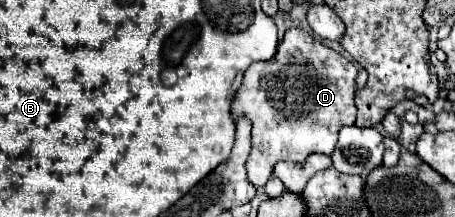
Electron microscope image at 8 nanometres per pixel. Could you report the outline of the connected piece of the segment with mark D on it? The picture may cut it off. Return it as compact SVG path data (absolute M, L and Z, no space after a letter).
M302 28L286 30L274 58L256 62L246 70L232 102L232 118L250 118L252 122L252 152L246 162L248 182L262 188L280 160L304 162L310 154L332 156L338 130L356 120L356 76L358 68L348 58L324 46L312 34Z

